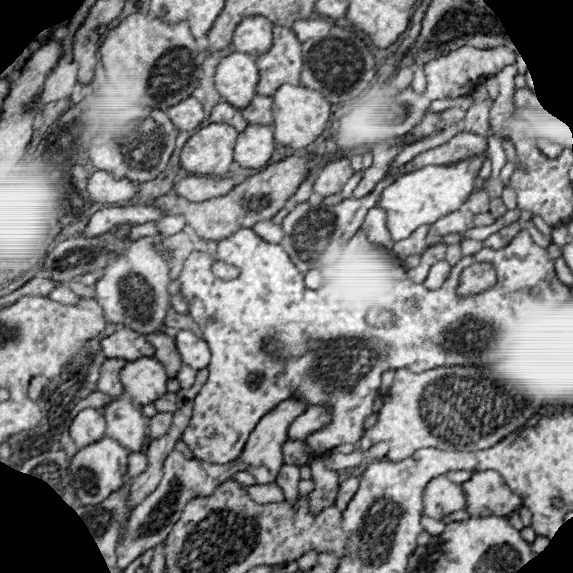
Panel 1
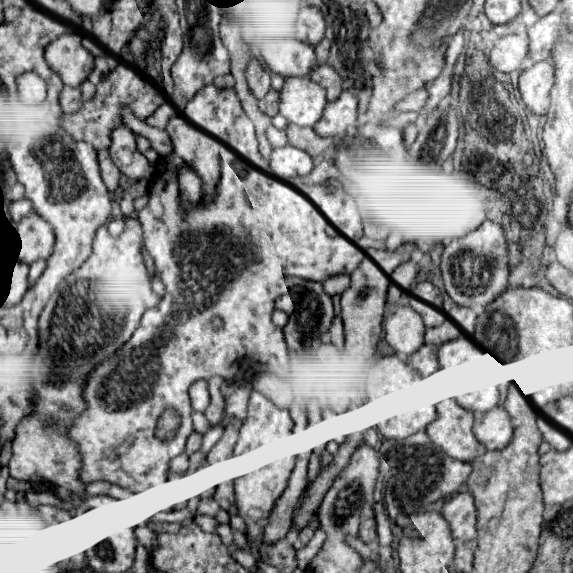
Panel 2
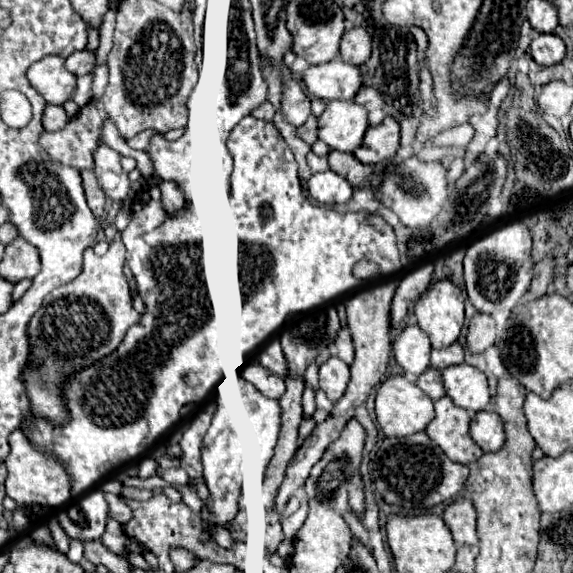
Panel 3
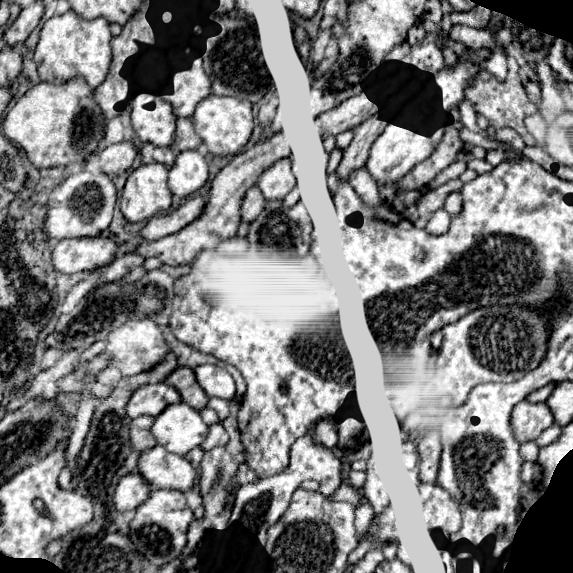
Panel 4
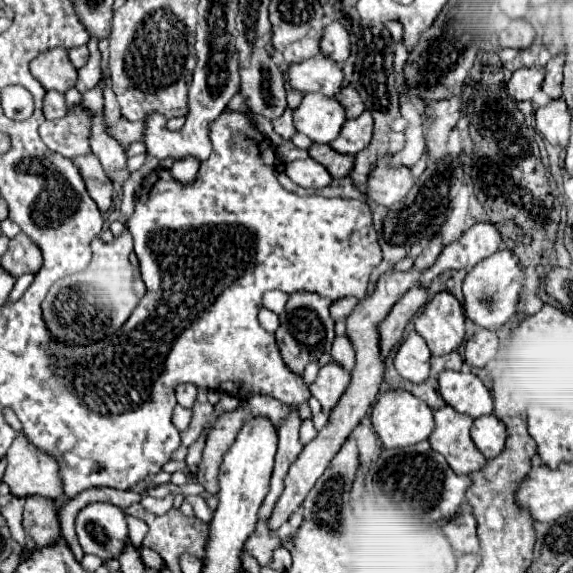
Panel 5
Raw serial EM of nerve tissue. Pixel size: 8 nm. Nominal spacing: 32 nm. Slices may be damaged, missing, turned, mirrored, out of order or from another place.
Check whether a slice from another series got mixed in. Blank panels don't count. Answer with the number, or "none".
none

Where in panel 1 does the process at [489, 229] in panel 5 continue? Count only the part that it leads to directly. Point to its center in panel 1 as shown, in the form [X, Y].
[103, 186]

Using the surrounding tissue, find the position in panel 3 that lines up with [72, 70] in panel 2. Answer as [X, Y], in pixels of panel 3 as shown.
[56, 91]

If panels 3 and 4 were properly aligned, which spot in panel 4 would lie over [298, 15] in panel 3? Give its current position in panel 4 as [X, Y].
[173, 545]

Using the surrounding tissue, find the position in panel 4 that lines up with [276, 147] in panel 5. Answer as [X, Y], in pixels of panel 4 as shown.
[234, 419]

